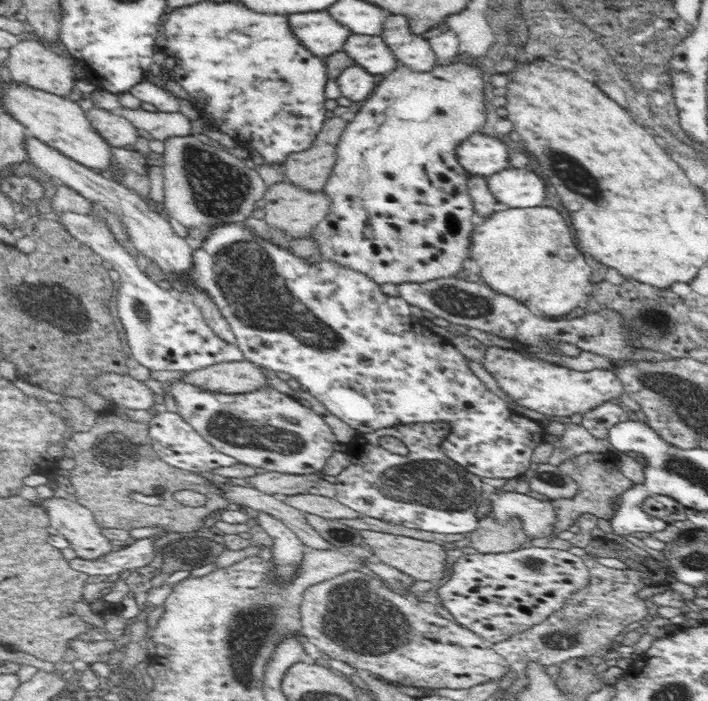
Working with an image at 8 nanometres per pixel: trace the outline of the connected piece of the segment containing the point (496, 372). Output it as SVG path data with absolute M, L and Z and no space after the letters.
M488 346L484 352L482 366L496 379L499 387L520 406L530 408L546 414L546 416L572 416L579 412L584 414L598 405L606 402L616 402L618 397L624 392L622 381L612 372L611 369L594 368L592 370L580 372L568 367L542 361L538 358L530 358L522 355L521 351L506 349L498 346Z

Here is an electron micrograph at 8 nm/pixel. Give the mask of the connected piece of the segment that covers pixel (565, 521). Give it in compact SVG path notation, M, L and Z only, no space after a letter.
M615 450L605 453L582 453L561 462L562 464L558 467L561 477L568 475L574 479L578 485L578 492L574 498L553 501L557 521L551 528L551 534L556 536L560 532L570 529L580 514L594 514L596 518L602 518L602 520L613 518L615 515L614 500L635 486L635 483L624 476L616 466L616 453Z

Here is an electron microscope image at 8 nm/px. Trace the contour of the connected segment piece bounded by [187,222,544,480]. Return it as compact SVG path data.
M238 222L236 224L230 224L227 225L219 225L218 228L211 228L208 230L205 230L205 240L204 244L198 248L198 250L194 251L192 254L192 266L191 267L191 273L187 276L187 282L191 284L191 286L195 286L198 290L201 290L202 292L205 292L208 296L211 296L212 303L214 303L222 313L222 317L228 321L228 324L230 324L230 327L232 328L232 333L237 338L237 346L239 349L244 352L244 358L248 359L250 362L253 362L255 365L258 365L259 367L268 368L270 371L273 371L274 373L277 372L287 372L290 374L291 378L296 378L298 382L300 382L302 388L310 392L314 398L317 398L320 400L320 402L328 409L334 416L338 416L340 420L343 420L346 422L346 424L350 424L352 428L356 428L356 430L360 430L360 432L374 432L374 430L380 430L380 428L390 428L390 426L396 426L396 424L416 424L416 423L430 423L430 422L445 422L447 426L449 426L449 433L442 439L441 447L443 448L444 454L448 458L451 458L455 463L460 464L463 468L466 468L472 475L479 476L480 478L518 478L520 475L524 475L530 468L530 464L533 464L530 458L532 458L532 452L534 452L534 448L538 446L541 442L544 442L543 436L544 436L544 429L543 426L536 421L533 421L532 419L529 419L528 417L525 417L524 415L517 414L516 412L513 412L513 410L508 409L508 405L506 401L498 397L494 392L490 391L474 373L472 373L472 370L468 367L468 361L466 361L466 357L458 351L458 349L452 345L450 342L448 342L446 339L438 336L438 334L435 334L431 330L427 328L427 326L421 322L421 318L417 318L416 316L412 315L412 312L410 311L410 305L406 300L404 300L400 296L389 296L386 295L381 289L380 285L377 282L374 282L370 277L367 277L366 275L363 275L361 272L355 271L354 269L348 268L348 267L342 267L334 262L330 262L328 260L322 260L318 264L310 264L310 262L307 262L306 259L299 258L298 256L295 256L292 252L290 252L287 248L276 246L274 243L267 242L266 240L263 240L262 237L258 237L250 228L247 228L244 223Z

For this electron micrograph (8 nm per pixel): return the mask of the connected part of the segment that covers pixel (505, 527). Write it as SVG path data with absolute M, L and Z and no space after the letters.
M490 514L479 519L478 528L468 534L466 542L476 552L514 552L528 545L530 536L522 529L522 519L510 519L505 523L496 521Z

